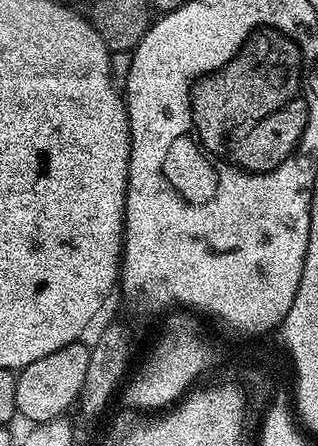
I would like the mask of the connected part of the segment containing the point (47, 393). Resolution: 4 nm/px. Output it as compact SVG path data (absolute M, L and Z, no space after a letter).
M83 340L71 341L66 347L58 347L58 351L44 356L43 359L34 359L25 369L16 373L16 400L17 414L28 423L52 421L63 416L70 405L75 406L86 380L86 369L90 367L91 348Z

